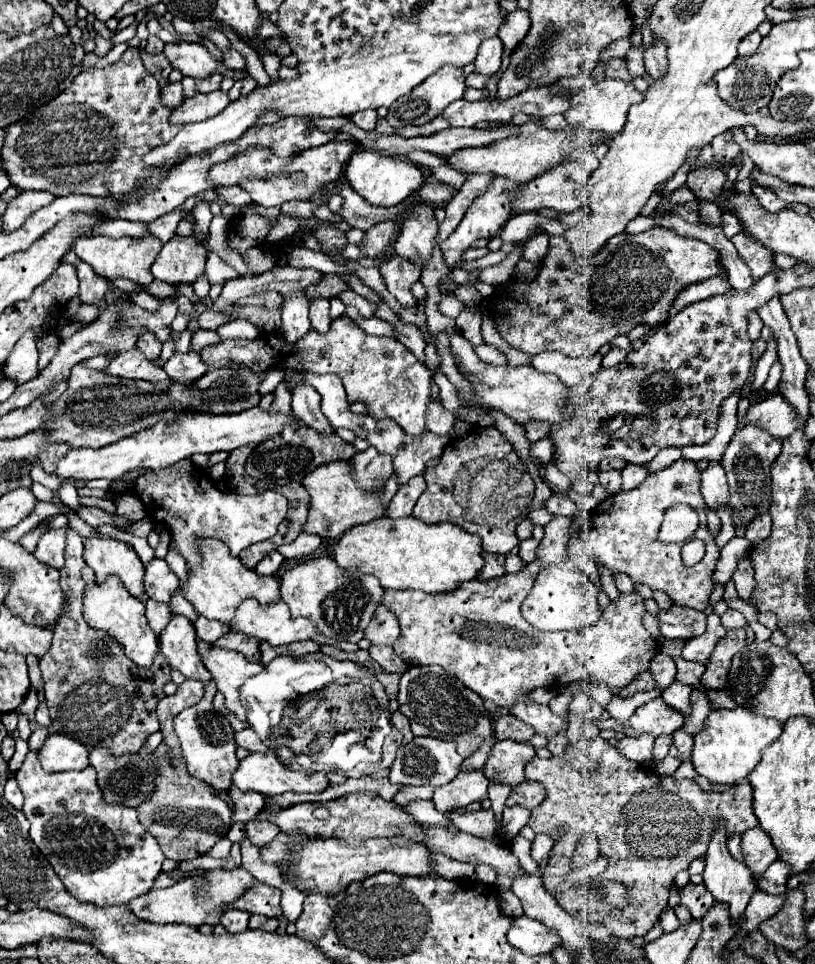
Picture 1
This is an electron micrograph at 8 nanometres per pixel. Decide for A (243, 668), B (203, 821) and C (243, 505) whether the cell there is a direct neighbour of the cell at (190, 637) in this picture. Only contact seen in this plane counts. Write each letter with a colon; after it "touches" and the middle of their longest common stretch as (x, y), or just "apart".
A: touches (203, 665)
B: touches (195, 679)
C: apart

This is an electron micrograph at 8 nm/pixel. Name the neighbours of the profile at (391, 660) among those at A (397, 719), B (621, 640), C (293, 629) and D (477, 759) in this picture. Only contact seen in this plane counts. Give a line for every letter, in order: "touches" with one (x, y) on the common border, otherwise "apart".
A: apart
B: touches (399, 656)
C: apart
D: apart

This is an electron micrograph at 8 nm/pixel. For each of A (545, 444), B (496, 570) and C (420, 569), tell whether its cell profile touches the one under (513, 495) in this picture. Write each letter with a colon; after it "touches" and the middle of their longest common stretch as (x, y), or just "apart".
A: touches (538, 461)
B: touches (494, 552)
C: touches (452, 523)

